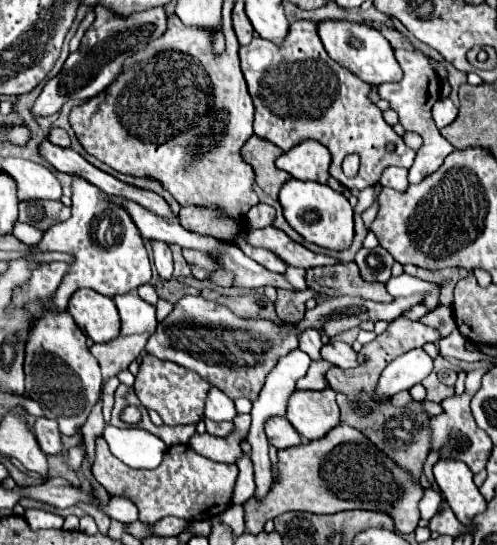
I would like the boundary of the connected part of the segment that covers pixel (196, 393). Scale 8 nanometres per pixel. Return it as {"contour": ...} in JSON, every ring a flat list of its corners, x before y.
{"contour":[[144,355,140,361,140,371,134,381,134,390,140,403,146,409,154,409,164,425,190,425,200,423,204,401,208,391,212,389,212,383,202,379,196,371,190,371,186,367,180,367,170,361,160,361,158,357]]}

